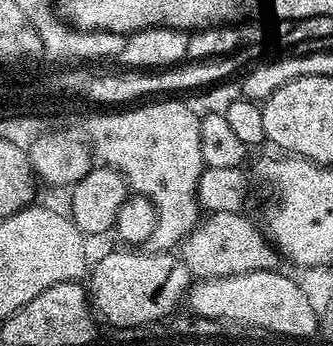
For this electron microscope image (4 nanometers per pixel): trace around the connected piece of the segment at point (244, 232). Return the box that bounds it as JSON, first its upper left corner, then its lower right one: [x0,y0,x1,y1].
[180,213,279,279]

